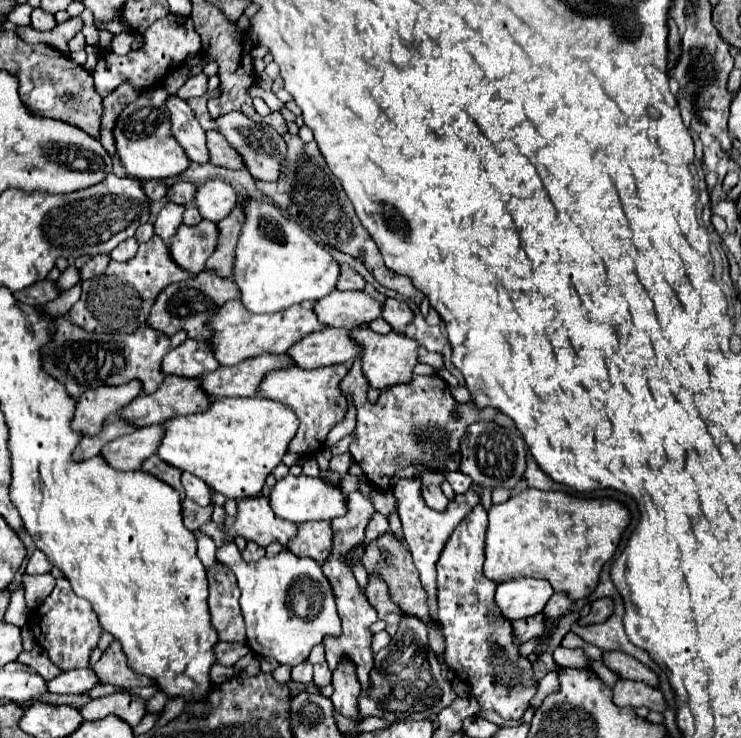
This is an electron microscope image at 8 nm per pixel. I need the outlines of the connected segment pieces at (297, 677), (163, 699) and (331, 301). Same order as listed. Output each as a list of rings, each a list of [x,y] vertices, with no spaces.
[[[306,661],[292,669],[292,681],[312,681],[312,663]]]
[[[162,691],[156,693],[154,697],[148,699],[148,713],[158,713],[158,711],[162,711],[168,701],[170,701],[170,697],[168,697],[166,693],[162,693]]]
[[[332,291],[314,305],[318,319],[328,327],[354,329],[380,317],[382,301],[366,291]]]

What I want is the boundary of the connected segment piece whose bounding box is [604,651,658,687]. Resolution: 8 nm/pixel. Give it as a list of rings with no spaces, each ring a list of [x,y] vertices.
[[[612,651],[612,653],[604,653],[604,663],[620,673],[622,679],[634,679],[634,681],[646,681],[652,687],[658,687],[658,675],[646,667],[644,663],[640,663],[638,659],[622,653],[622,651]]]

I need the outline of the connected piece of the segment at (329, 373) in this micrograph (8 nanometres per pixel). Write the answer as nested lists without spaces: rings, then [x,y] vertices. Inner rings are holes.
[[[350,361],[320,367],[320,369],[302,369],[302,367],[294,365],[294,367],[278,369],[278,371],[272,371],[270,375],[266,375],[266,379],[262,381],[262,387],[260,387],[260,395],[286,403],[288,407],[294,409],[294,413],[300,419],[300,429],[298,429],[296,437],[292,439],[288,451],[298,453],[302,457],[310,457],[310,453],[314,453],[324,443],[324,439],[332,431],[332,427],[336,427],[344,419],[346,399],[344,399],[344,393],[340,391],[340,381],[350,371],[350,367],[352,367]]]

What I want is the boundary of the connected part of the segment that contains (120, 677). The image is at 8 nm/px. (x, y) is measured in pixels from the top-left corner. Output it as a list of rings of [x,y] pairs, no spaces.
[[[112,641],[112,645],[108,647],[108,651],[102,653],[100,661],[92,667],[102,683],[112,683],[120,689],[134,689],[140,685],[152,685],[154,681],[148,677],[142,677],[136,671],[130,671],[130,665],[126,663],[126,653],[122,651],[122,645],[118,641]]]

